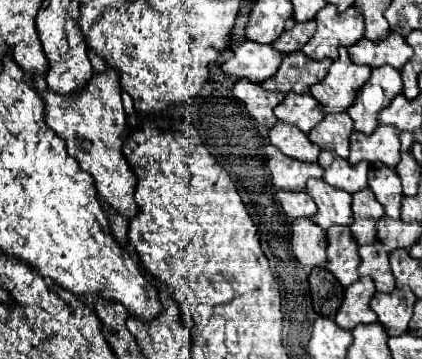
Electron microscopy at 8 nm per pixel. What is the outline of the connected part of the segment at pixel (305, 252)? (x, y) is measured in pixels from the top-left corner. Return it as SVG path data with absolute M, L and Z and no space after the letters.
M298 218L292 222L292 252L300 266L316 268L326 262L324 230L312 218Z

